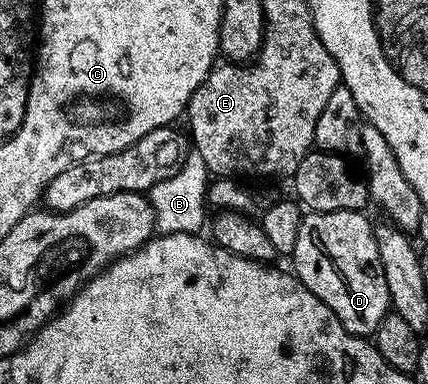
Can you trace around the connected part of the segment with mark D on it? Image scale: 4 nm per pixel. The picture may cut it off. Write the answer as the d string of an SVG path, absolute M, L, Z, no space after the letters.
M337 211L336 213L303 214L300 225L300 237L296 237L296 249L292 256L293 274L308 288L348 329L353 335L363 337L373 336L374 330L384 321L384 317L391 314L390 294L388 293L388 281L384 281L384 269L380 265L380 249L376 245L374 236L375 224L366 220L367 216L360 211Z

